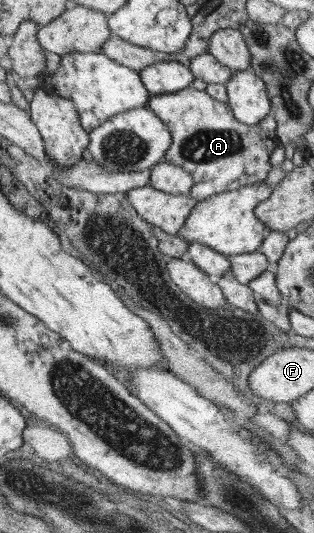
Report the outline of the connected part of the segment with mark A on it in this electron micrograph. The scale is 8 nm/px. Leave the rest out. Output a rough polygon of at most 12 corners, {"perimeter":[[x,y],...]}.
{"perimeter":[[193,86],[146,106],[197,201],[264,181],[281,145]]}

